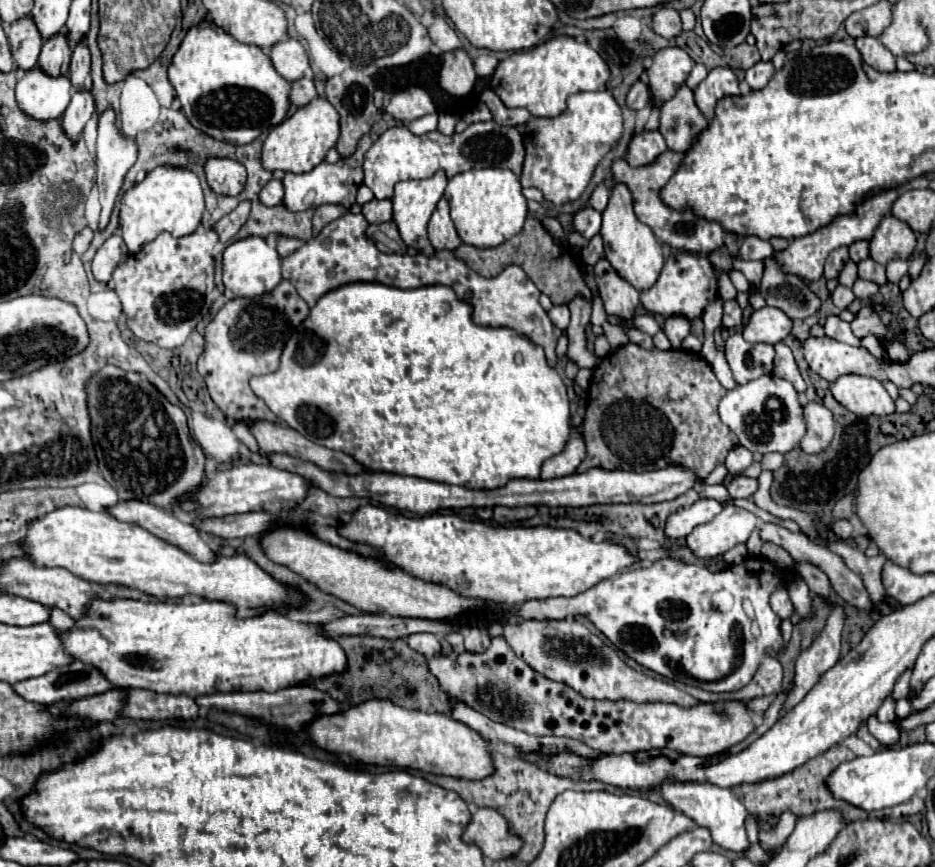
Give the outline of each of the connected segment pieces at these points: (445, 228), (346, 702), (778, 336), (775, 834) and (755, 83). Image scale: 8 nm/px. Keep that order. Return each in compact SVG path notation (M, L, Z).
M440 199L432 213L432 219L428 223L428 239L436 251L454 251L462 243L450 219L450 205L446 199Z
M340 637L338 639L348 653L348 671L336 677L322 677L320 681L308 681L308 685L332 693L344 707L362 705L370 699L390 699L406 709L420 709L426 713L450 713L452 701L436 685L436 677L428 673L426 657L408 647L406 639L380 639L380 637Z
M762 307L752 313L742 335L752 343L776 345L784 341L792 331L792 319L778 307Z
M786 811L780 815L780 823L772 829L772 831L760 831L758 833L758 843L764 851L778 851L784 843L786 843L786 837L794 831L794 825L796 825L796 815Z
M760 61L760 63L756 63L754 67L750 67L746 71L746 83L750 85L752 91L756 91L756 89L762 89L772 79L772 75L774 75L772 63L770 61L768 63Z

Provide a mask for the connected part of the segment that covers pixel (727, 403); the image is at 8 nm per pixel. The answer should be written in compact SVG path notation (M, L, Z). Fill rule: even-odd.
M764 375L748 385L738 385L736 389L728 391L720 401L720 419L728 425L734 435L738 437L740 445L752 453L788 453L798 447L800 439L806 433L806 423L802 415L802 403L798 401L798 391L794 385L776 375ZM776 397L782 403L782 409L770 409L768 399Z

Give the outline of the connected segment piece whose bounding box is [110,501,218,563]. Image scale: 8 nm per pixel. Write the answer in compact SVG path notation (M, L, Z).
M120 501L116 507L110 509L110 513L120 519L120 521L126 521L126 523L134 523L134 525L140 525L142 529L148 529L152 535L160 537L162 541L168 541L170 545L182 549L184 553L192 555L194 559L202 561L202 563L214 563L218 559L218 553L200 537L198 529L190 523L182 523L178 517L174 517L172 513L156 507L156 505L150 505L150 503L144 503L144 501Z

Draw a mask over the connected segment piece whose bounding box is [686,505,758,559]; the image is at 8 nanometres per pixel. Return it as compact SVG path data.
M726 505L710 523L698 525L688 537L686 547L700 559L712 559L724 555L738 543L748 541L758 517L736 505Z

